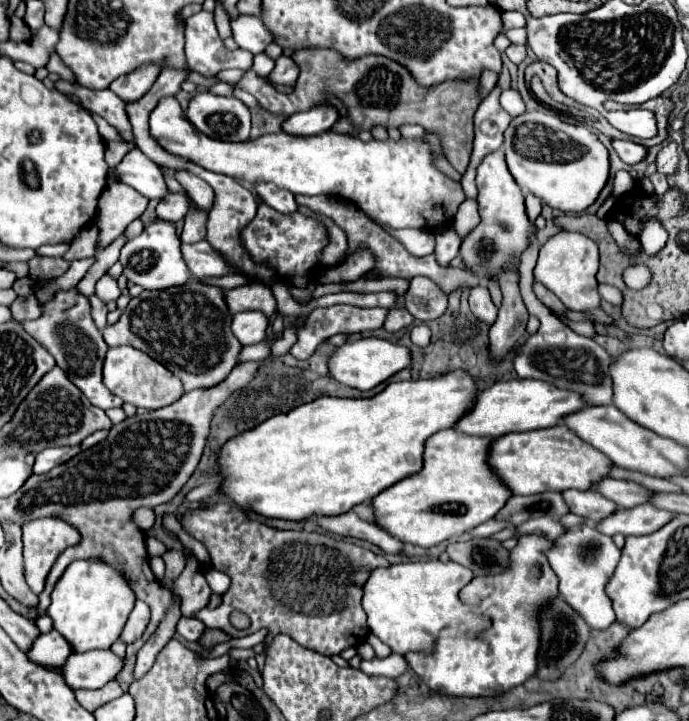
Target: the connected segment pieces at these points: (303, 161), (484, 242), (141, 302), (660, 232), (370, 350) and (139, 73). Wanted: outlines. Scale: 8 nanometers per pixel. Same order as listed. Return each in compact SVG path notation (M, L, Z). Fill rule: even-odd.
M166 97L158 103L158 107L150 115L150 133L156 139L156 143L166 149L172 155L184 157L186 161L192 161L208 171L222 173L228 177L234 177L238 181L246 183L270 183L278 189L288 189L294 195L338 195L354 205L358 205L372 221L386 225L390 229L434 229L438 225L444 225L452 221L458 205L466 199L462 193L460 183L448 179L442 175L434 165L432 157L434 151L440 151L440 141L436 135L426 135L424 141L416 139L402 139L402 141L370 141L364 143L358 137L340 135L334 131L326 131L322 135L314 137L294 137L288 133L274 133L274 135L262 135L254 141L244 143L230 143L230 141L216 141L192 127L192 123L186 119L184 111L180 109L180 103L176 97Z
M500 149L482 159L482 163L478 165L476 185L478 185L478 211L482 221L464 237L460 257L472 273L482 275L484 279L498 279L500 273L508 269L514 269L518 273L522 251L526 251L526 247L530 245L530 235L536 233L536 225L526 215L524 195L516 185L514 177L510 175L504 161L504 153Z
M194 279L180 287L142 291L130 299L120 319L102 333L108 347L130 345L148 353L182 379L184 391L192 391L216 387L238 363L242 345L232 335L230 325L232 315L226 307L224 289Z
M656 217L648 219L642 231L644 231L642 233L642 247L644 247L644 253L649 256L658 253L668 241L668 233ZM644 239L646 239L646 243L644 243Z
M366 337L366 339L358 339L354 343L344 343L342 347L338 347L334 355L330 357L328 367L332 377L340 381L342 385L356 387L360 391L370 391L382 381L386 381L388 377L392 377L394 373L406 369L410 363L412 363L412 351L408 347L400 343L390 343L386 339L378 339L378 337Z
M144 65L128 75L118 77L114 83L110 83L110 91L114 91L124 103L132 103L138 101L156 81L156 77L160 75L160 69L156 65Z

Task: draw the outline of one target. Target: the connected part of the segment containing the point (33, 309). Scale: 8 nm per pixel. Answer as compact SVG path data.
M34 294L27 297L18 297L11 304L10 310L13 318L19 322L37 319L42 314Z

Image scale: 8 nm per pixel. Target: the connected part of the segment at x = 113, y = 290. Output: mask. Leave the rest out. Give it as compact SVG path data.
M104 275L104 277L100 277L98 279L98 283L96 283L96 295L104 301L104 303L108 303L108 301L116 301L118 297L120 297L120 287L118 287L118 283L116 283L116 279L112 277L112 275Z

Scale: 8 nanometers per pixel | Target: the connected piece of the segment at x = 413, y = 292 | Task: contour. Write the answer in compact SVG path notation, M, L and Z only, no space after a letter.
M414 277L410 281L404 299L406 299L406 309L418 321L438 319L448 307L448 299L442 293L442 289L428 277Z

